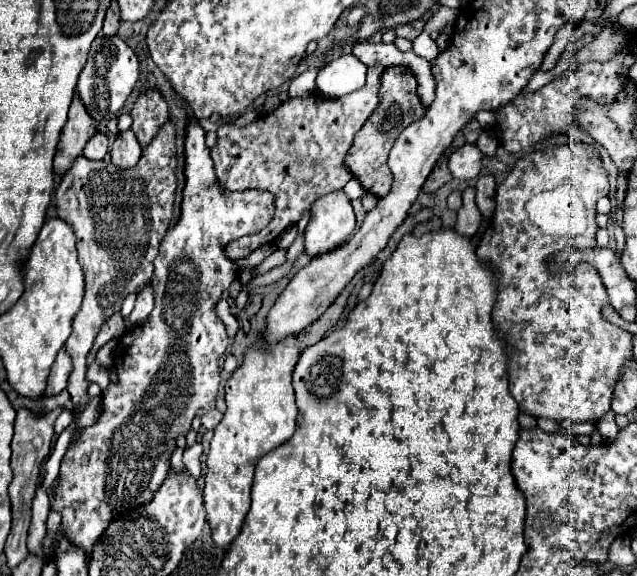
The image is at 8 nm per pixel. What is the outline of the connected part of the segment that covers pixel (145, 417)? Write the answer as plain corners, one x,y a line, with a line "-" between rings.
191,123
187,127
187,139
185,139
185,191
183,191
183,203
181,203
181,219
177,221
175,227
171,227
167,231
167,237
161,241
161,247
159,247
159,255
155,259
155,273
151,277
151,287
155,291
155,307
149,315
149,319
141,325
141,327
135,327
131,331
127,331
121,341
117,343
117,349
115,349
115,369
117,369
117,381
115,383
109,383
107,389
103,389
101,397
103,397
103,409
101,409
101,415
97,419
95,425
91,427
85,427
81,429
79,437
75,437
75,441
69,443
67,447
67,453
61,461
61,471
57,475
57,485
53,487
53,497
51,497
51,509
61,513
61,519
63,519
63,529
67,533
67,537
71,539
73,545
77,545
79,549
83,549
85,553
91,553
91,549
95,547
95,543
101,539
101,535
107,531
107,527
111,525
111,521
115,521
117,517
121,517
123,513
127,513
129,509
135,509
135,507
143,507
147,503
151,503
153,495
159,491
163,479
167,477
169,473
169,459
171,459
171,453
175,451
175,439
179,435
187,435
189,429
191,429
191,421
195,419
197,413
201,413
201,409
207,409
211,403
215,403
217,399
217,389
219,389
219,381
221,381
221,369
219,369
219,359
223,357
223,353
227,351
229,347
229,337
227,337
227,331
225,331
225,325
223,321
215,315
215,303
219,301
221,293
227,291
227,287
233,283
235,275
237,275
237,269
235,269
235,263
229,261
223,253
223,247
233,241
233,239
239,239
243,235
253,235
253,233
259,233
261,229
265,229
273,215
275,215
275,197
267,191
257,191
257,189
251,189
251,191
233,191
233,193
223,193
223,189
217,185
215,181
215,173
213,173
213,161
211,161
211,155
209,155
209,147
205,145
205,131

